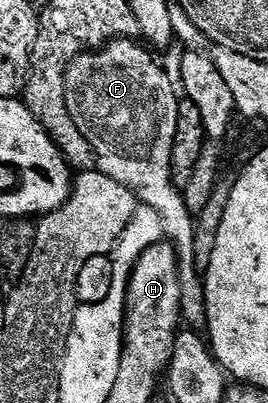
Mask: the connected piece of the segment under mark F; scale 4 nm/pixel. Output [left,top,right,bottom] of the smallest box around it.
[64,39,208,331]

